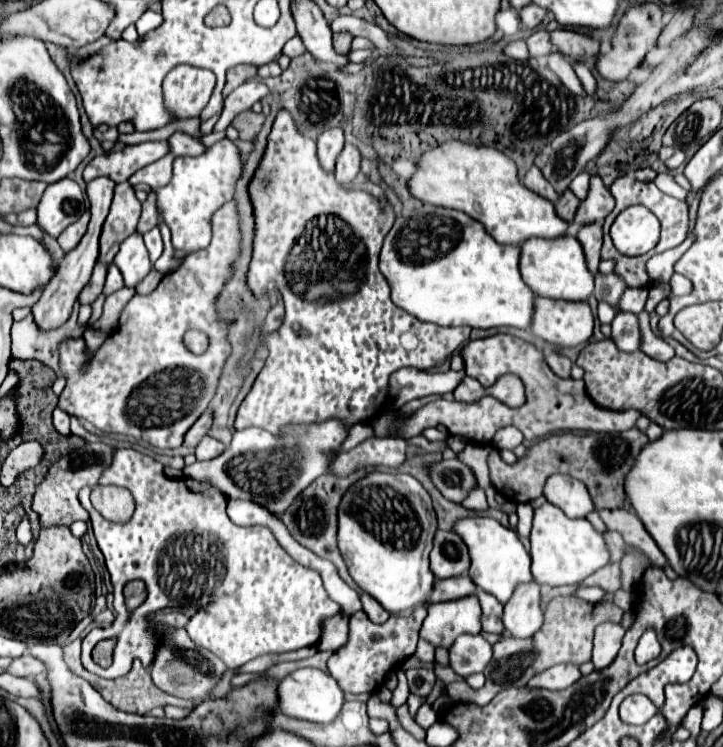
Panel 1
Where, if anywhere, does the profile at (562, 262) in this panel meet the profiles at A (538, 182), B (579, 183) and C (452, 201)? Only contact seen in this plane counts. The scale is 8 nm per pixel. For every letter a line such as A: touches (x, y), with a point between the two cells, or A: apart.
A: apart
B: apart
C: touches (542, 238)

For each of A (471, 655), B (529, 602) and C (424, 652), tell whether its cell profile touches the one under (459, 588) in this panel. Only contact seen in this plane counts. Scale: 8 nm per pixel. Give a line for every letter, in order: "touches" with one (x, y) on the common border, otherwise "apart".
A: apart
B: apart
C: apart

